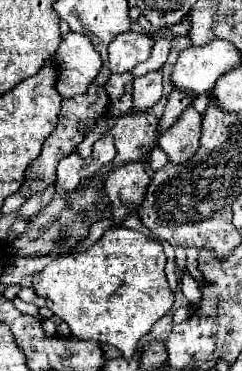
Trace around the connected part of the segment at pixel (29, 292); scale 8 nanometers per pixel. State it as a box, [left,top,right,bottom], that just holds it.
[17,288,45,308]

